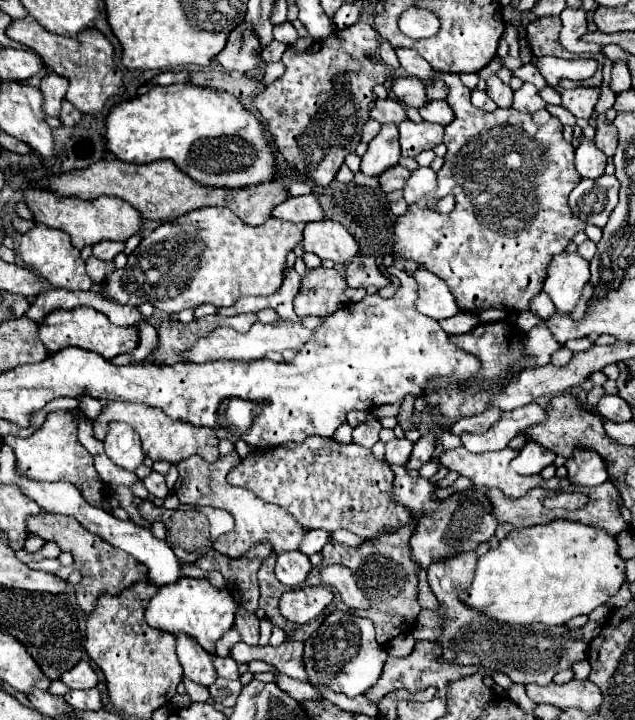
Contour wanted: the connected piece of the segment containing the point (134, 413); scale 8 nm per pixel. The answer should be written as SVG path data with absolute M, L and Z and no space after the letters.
M111 402L103 408L101 416L97 422L93 422L93 430L95 430L95 438L103 440L107 434L107 424L111 420L117 422L127 422L129 426L133 426L133 430L141 436L141 444L143 444L143 454L149 456L151 460L167 460L171 464L177 464L183 458L189 458L193 454L201 456L207 462L215 462L219 458L219 438L215 436L213 428L195 428L183 422L173 422L169 420L159 408L151 408L145 404L135 404L135 402Z

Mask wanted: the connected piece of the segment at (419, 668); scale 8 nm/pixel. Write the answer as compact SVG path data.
M419 640L409 656L405 656L405 658L389 658L389 660L385 662L383 674L381 674L381 678L377 680L377 684L375 684L373 688L369 688L367 692L363 692L363 696L365 696L369 702L377 704L385 694L389 694L389 692L395 690L395 688L405 688L405 690L409 690L409 692L419 692L419 690L425 690L425 688L429 688L429 686L437 686L437 690L443 690L443 688L439 688L439 686L447 686L451 680L457 680L457 678L463 678L463 676L471 676L473 672L483 670L483 672L487 672L487 674L491 674L491 670L481 668L481 666L461 668L459 664L439 664L439 662L435 660L435 658L437 658L437 656L435 656L437 652L439 652L439 644L433 644L433 642L427 642L427 640Z

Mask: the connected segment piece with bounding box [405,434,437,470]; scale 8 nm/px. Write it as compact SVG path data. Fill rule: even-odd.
M425 434L421 436L415 446L413 446L413 452L411 452L411 458L407 462L407 470L419 470L425 462L429 462L433 458L433 452L435 452L435 444L437 444L437 438L435 434Z

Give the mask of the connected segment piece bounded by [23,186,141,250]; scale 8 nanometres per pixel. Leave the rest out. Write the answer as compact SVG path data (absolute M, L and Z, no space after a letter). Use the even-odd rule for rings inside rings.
M27 186L23 190L23 200L33 212L35 222L67 232L71 236L73 246L79 250L83 246L93 246L101 240L123 240L125 242L129 236L141 230L141 214L131 204L115 196L99 196L95 200L81 200L75 196L63 198L43 187Z

